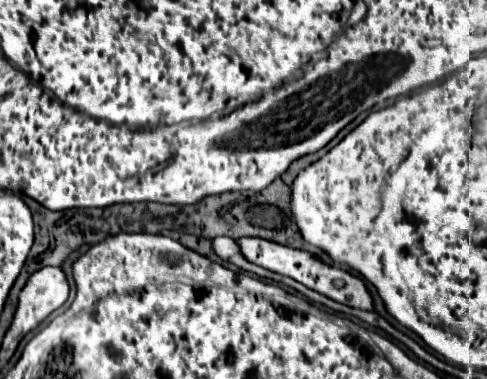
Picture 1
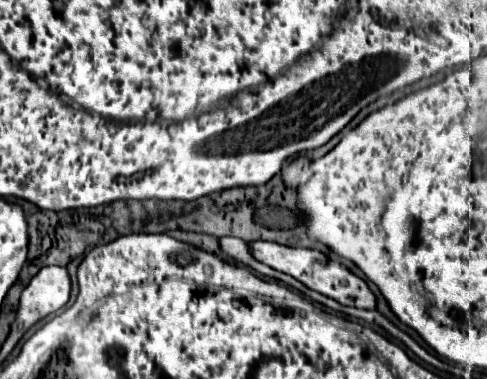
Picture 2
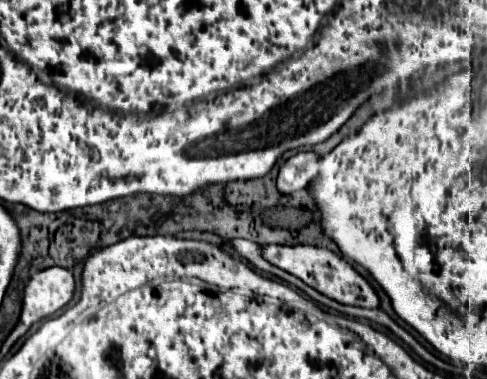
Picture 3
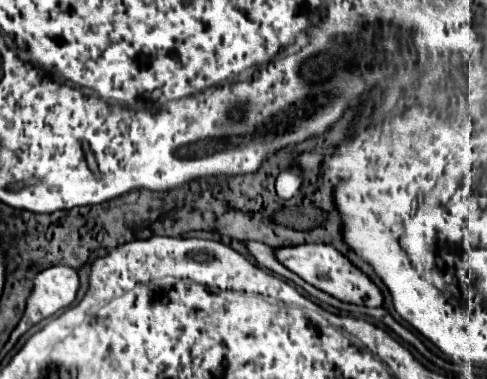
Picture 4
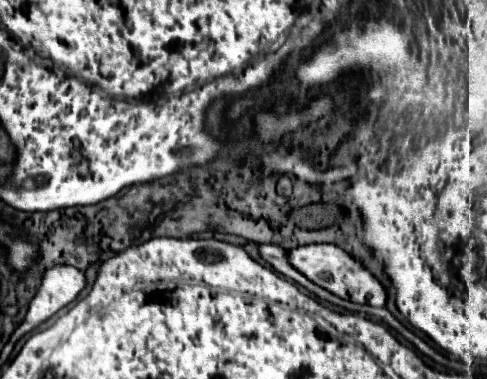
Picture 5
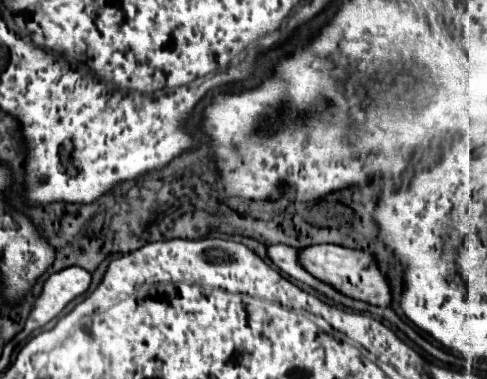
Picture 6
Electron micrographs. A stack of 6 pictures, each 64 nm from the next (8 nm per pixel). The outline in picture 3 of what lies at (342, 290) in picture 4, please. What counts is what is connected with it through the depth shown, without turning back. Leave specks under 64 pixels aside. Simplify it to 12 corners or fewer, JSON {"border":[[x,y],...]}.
{"border":[[272,244],[268,262],[340,304],[380,298],[328,248]]}

